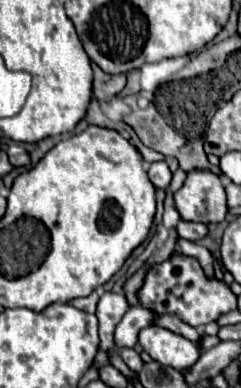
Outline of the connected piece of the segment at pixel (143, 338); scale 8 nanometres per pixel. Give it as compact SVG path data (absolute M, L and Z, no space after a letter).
M161 326L143 328L139 332L139 344L155 362L175 370L185 370L199 358L199 350L191 340Z

